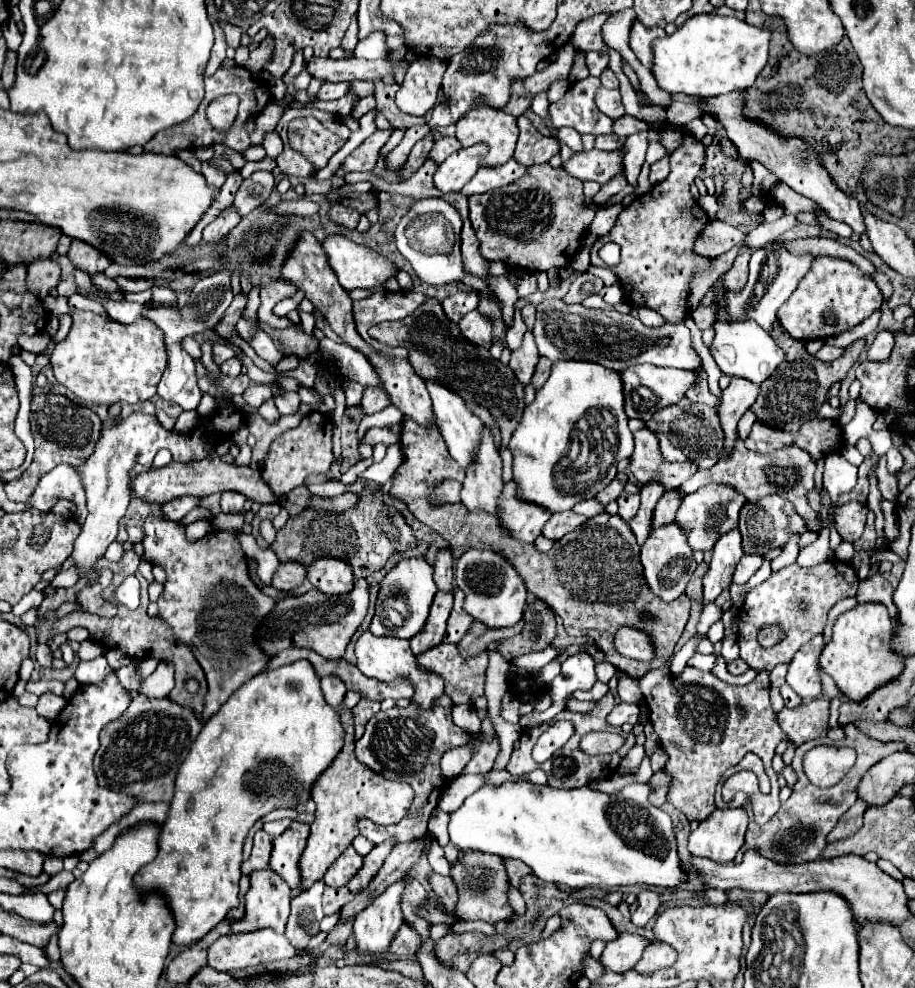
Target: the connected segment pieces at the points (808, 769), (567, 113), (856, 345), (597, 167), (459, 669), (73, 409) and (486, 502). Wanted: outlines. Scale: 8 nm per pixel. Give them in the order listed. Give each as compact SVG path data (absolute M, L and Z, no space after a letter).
M820 745L806 753L804 773L814 785L830 787L836 785L854 765L856 751L850 747Z
M586 77L578 83L572 83L566 95L548 107L548 119L556 127L572 127L580 135L612 135L612 123L596 107L594 95L602 87L598 77Z
M780 325L774 327L772 337L786 351L786 363L782 363L782 367L778 367L778 371L770 379L766 379L766 383L760 385L762 391L756 399L756 403L752 405L752 411L756 413L758 421L774 425L782 431L798 431L806 421L816 417L822 403L826 401L828 389L834 383L842 381L846 377L848 369L858 361L860 353L866 349L866 339L858 339L852 345L848 345L844 349L842 357L836 359L834 363L822 363L822 361L812 359L812 355L806 351L804 343L794 341Z
M624 149L616 151L582 151L574 153L574 157L564 165L570 175L582 179L582 181L598 181L608 183L616 175L624 173Z
M440 643L418 655L418 663L444 677L444 693L454 703L474 703L484 693L484 677L488 669L486 653L464 659L456 645Z
M42 393L32 397L32 411L30 411L30 423L32 423L32 435L36 441L36 453L32 465L22 473L20 479L6 483L6 495L12 501L26 501L32 497L40 473L50 471L58 463L68 463L68 465L84 465L86 459L94 453L94 447L100 439L102 433L102 421L100 417L86 407L80 407L66 399L64 395L52 395L52 393Z
M486 427L482 433L482 447L478 449L478 463L466 471L464 489L462 489L462 503L468 511L486 511L498 515L498 499L504 489L502 479L502 459L492 441L492 435Z

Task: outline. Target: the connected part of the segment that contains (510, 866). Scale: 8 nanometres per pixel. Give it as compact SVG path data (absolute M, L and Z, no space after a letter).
M504 859L504 865L506 865L506 873L508 873L508 879L510 883L518 883L522 875L530 873L530 869L522 863L522 861L516 861L516 859Z

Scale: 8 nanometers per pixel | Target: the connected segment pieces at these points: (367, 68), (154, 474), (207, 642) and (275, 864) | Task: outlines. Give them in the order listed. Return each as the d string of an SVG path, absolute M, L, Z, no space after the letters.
M312 57L304 61L304 71L310 73L318 81L330 81L330 83L340 83L340 81L376 81L386 75L392 75L394 81L400 85L406 77L408 63L390 63L388 59L376 59L376 61L366 61L366 59L320 59Z
M216 445L200 461L170 463L166 467L140 473L132 479L132 493L138 499L150 501L150 503L160 503L160 505L170 499L176 499L176 497L184 497L184 495L204 495L206 497L216 491L238 491L258 503L274 503L276 501L276 495L270 491L270 487L266 487L266 483L260 479L258 471L252 471L250 467L238 467L238 465L224 463L220 459L220 455L216 453Z
M162 513L148 515L144 523L144 559L166 571L158 615L170 625L176 639L190 647L206 673L206 717L212 717L244 681L264 671L274 659L260 649L258 629L274 611L276 599L264 595L250 579L238 535L238 531L210 531L202 539L188 541L186 525L170 521Z
M294 821L292 827L282 833L278 839L274 839L270 869L278 871L290 883L292 893L302 893L302 871L300 871L300 855L306 849L306 841L310 835L310 827L304 823Z

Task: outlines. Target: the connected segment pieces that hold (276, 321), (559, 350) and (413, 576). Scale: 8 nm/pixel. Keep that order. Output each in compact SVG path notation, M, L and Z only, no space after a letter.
M272 279L264 289L260 289L260 309L258 309L258 319L266 323L272 329L288 329L294 327L288 317L278 317L272 313L274 305L282 299L292 297L298 291L298 287L286 279Z
M544 299L536 305L536 323L534 337L540 355L548 357L552 363L566 359L594 361L616 371L624 371L632 365L654 363L658 367L676 367L676 369L702 369L702 359L694 351L692 337L686 325L662 325L646 327L640 319L632 315L620 315L616 311L602 309L584 309L578 305L578 317L566 317L574 313L572 305L566 305L562 299Z
M422 557L402 559L380 581L380 593L376 601L376 613L370 623L370 633L376 637L388 637L396 635L398 631L398 639L412 639L426 625L434 595L436 595L436 583L432 579L432 565L428 565L426 559Z

